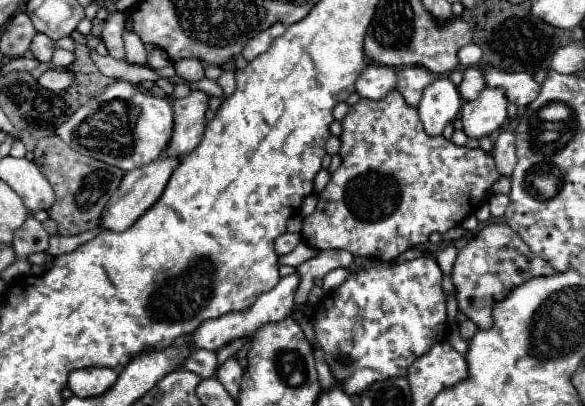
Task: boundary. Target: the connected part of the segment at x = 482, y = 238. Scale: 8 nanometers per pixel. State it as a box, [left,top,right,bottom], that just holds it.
[452,222,556,330]

